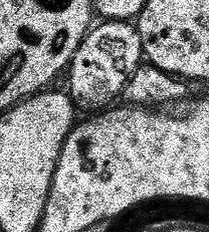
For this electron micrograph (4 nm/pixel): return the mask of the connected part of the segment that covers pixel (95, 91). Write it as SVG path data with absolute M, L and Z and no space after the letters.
M102 21L89 30L84 37L82 44L79 45L78 51L68 68L68 92L79 110L86 110L86 113L94 113L109 108L115 101L121 98L124 89L130 79L143 64L144 48L139 28L133 22L127 21Z

